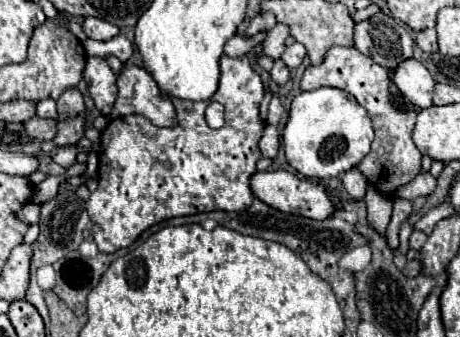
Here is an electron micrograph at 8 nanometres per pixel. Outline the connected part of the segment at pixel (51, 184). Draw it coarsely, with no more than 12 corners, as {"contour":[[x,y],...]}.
{"contour":[[59,176],[33,188],[33,202],[43,204],[59,192]]}

